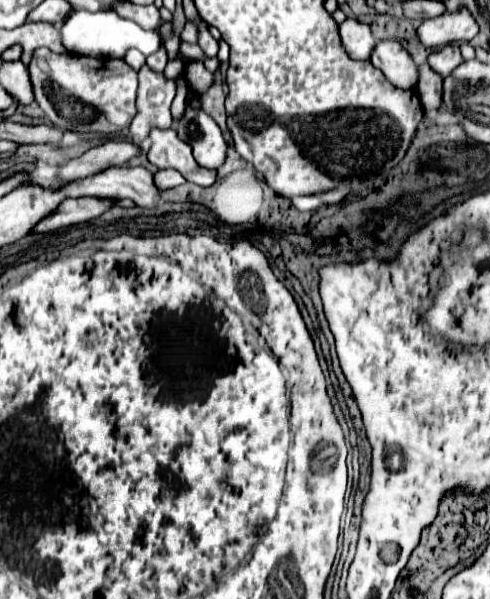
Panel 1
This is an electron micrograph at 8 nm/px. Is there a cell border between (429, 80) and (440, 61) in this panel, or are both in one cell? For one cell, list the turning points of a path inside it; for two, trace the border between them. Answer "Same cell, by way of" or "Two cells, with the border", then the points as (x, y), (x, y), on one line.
Two cells, with the border (427, 63), (430, 65), (430, 68), (432, 70), (435, 70), (436, 72), (438, 72), (438, 74), (440, 74), (440, 76), (443, 77)

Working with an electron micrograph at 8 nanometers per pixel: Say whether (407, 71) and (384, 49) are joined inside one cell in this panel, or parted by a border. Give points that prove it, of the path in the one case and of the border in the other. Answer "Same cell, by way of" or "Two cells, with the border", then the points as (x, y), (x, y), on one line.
Same cell, by way of (398, 58)

